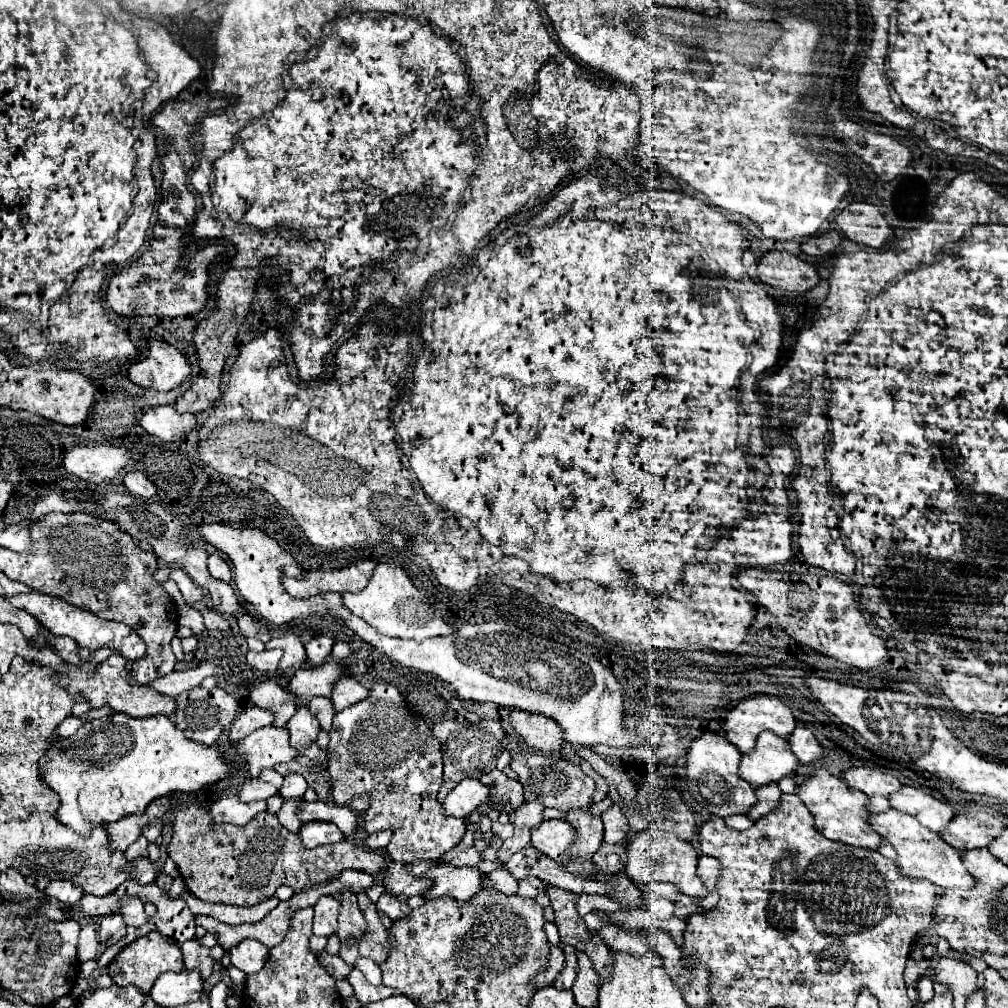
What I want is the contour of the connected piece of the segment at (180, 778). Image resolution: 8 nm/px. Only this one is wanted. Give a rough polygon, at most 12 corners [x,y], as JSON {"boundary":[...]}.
{"boundary":[[162,714],[92,720],[46,752],[58,820],[142,814],[236,764]]}

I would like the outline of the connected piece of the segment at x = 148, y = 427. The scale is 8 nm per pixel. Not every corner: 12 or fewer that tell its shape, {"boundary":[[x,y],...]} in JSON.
{"boundary":[[174,406],[150,408],[140,426],[172,442],[198,426]]}

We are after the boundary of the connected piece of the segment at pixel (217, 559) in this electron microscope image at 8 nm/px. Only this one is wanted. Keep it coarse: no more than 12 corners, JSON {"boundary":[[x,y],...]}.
{"boundary":[[220,554],[208,556],[208,570],[214,578],[230,582],[232,572]]}

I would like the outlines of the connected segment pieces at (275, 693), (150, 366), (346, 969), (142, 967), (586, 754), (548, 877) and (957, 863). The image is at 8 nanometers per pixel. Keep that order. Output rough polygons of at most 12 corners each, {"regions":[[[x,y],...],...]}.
{"regions":[[[278,680],[254,684],[250,698],[284,726],[296,712],[296,696]],[[152,340],[146,360],[128,368],[138,386],[168,392],[192,366],[168,342]],[[320,954],[320,964],[336,980],[352,971],[339,955]],[[160,932],[126,944],[106,966],[118,986],[150,992],[182,972],[180,946]],[[590,748],[576,754],[608,782],[608,796],[624,808],[634,832],[648,822],[636,800],[636,786],[624,768]],[[534,846],[504,868],[516,878],[540,878],[574,894],[612,894],[610,882],[568,872]],[[890,808],[870,824],[898,852],[902,874],[942,888],[976,880],[960,852]]]}

